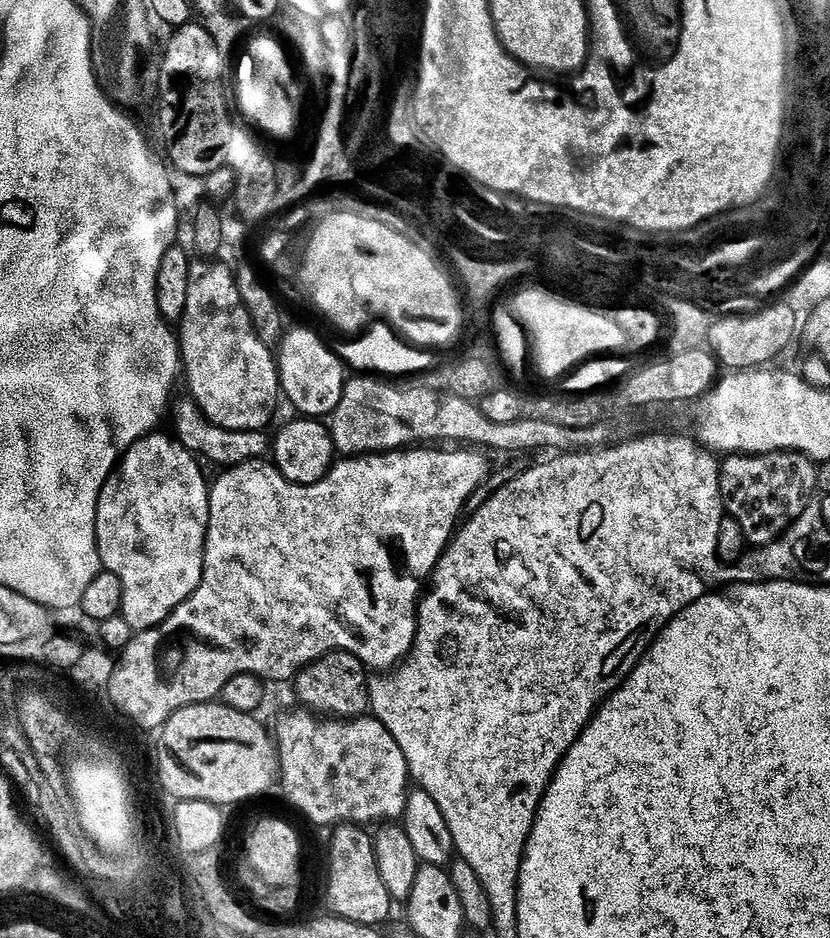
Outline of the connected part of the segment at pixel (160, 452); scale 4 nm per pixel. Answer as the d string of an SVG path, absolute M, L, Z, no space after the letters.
M149 434L143 436L137 444L132 445L124 453L118 467L109 476L104 488L100 491L98 506L96 507L96 545L103 571L114 574L118 582L122 582L122 606L120 607L123 618L134 630L145 628L157 628L160 623L179 604L189 596L198 585L204 573L204 536L208 532L208 494L210 491L209 481L204 481L204 472L200 469L201 461L195 455L188 452L180 443L177 443L171 435Z

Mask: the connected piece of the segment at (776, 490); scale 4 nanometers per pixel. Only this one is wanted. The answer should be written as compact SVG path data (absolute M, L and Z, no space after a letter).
M766 452L762 456L745 456L743 454L728 454L719 461L720 465L720 497L724 500L724 511L729 517L732 516L736 519L736 524L740 527L740 532L749 540L749 545L763 546L766 544L773 544L778 537L785 532L785 530L791 526L797 518L804 512L804 505L806 503L806 497L808 488L810 492L810 480L804 477L804 467L809 467L810 461L808 457L800 455L799 452Z

